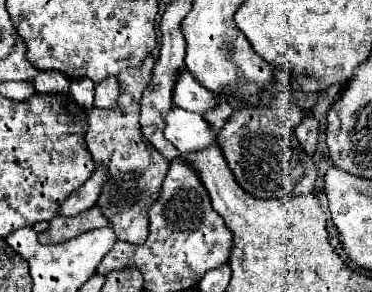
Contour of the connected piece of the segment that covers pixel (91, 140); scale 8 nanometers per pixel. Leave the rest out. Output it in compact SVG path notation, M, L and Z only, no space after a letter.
M146 56L140 68L128 68L118 74L120 78L120 98L115 109L88 109L90 130L86 134L86 146L94 160L94 166L104 166L108 170L108 180L96 206L108 218L108 226L114 230L118 240L128 244L144 244L148 236L148 210L152 202L160 196L160 186L166 178L170 162L150 146L150 142L140 132L140 98L152 80L152 70L156 56Z

